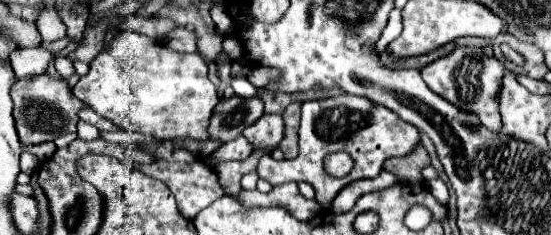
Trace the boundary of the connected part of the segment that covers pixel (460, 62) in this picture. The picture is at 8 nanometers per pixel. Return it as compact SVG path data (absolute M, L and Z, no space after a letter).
M464 45L464 47L456 47L446 57L440 57L440 59L432 61L430 65L422 67L420 73L422 73L422 79L426 81L426 85L434 93L438 93L446 101L458 105L460 109L480 115L482 125L486 125L488 129L500 131L502 121L500 121L500 113L498 113L498 93L502 89L502 77L506 73L506 67L500 59L484 55L482 47Z

